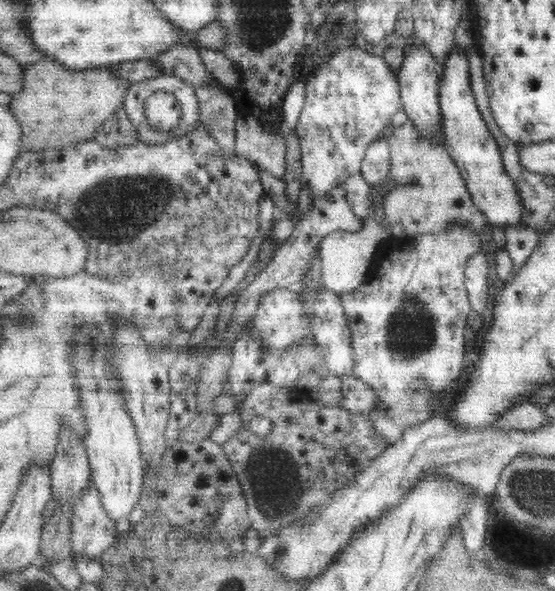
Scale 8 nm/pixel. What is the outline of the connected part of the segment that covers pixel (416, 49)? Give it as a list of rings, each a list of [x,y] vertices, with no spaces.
[[[415,39],[408,40],[404,48],[405,54],[399,72],[396,73],[400,84],[402,109],[413,121],[413,125],[421,131],[425,139],[441,135],[442,114],[439,106],[440,68],[431,51],[424,44],[417,44]]]

